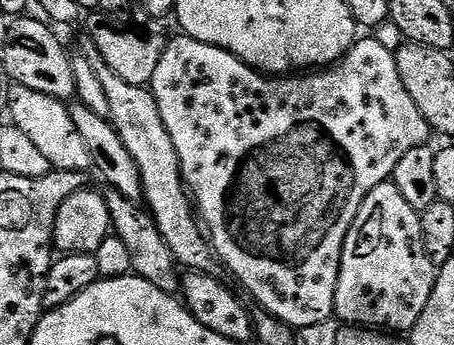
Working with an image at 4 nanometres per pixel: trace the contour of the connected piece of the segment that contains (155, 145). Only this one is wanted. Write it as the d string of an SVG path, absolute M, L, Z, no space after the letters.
M94 57L92 63L95 76L99 76L99 84L103 84L103 93L111 104L108 119L119 132L123 148L131 152L131 160L135 160L139 168L144 205L152 214L163 240L167 240L167 248L171 248L182 267L189 266L185 268L193 272L212 271L212 266L215 266L213 252L199 225L185 181L181 179L179 158L167 130L163 128L163 118L159 116L159 106L155 104L152 89L119 80L119 76L107 69L101 58Z

